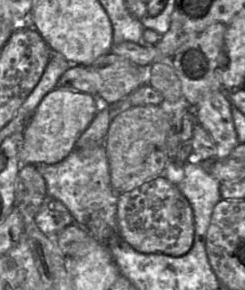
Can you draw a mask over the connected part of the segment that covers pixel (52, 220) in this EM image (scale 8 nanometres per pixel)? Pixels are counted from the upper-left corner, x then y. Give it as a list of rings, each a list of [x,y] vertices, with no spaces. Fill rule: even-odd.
[[[50,195],[44,198],[34,221],[39,229],[49,236],[55,236],[74,223],[73,216],[65,204]]]

